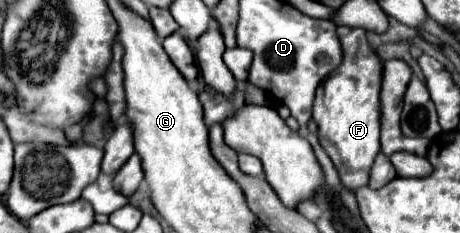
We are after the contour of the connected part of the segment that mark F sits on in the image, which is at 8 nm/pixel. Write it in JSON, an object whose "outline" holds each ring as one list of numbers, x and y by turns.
{"outline":[[338,28,344,48,342,64,318,86,312,118,318,124,318,138,340,172,342,186,356,190,368,184,370,166,380,152,380,88,382,62,370,48,364,28]]}

